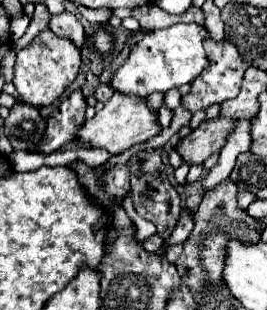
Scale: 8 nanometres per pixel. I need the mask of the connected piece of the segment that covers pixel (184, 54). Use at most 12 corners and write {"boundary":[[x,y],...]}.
{"boundary":[[207,29],[149,31],[111,77],[125,95],[191,83],[211,65]]}

